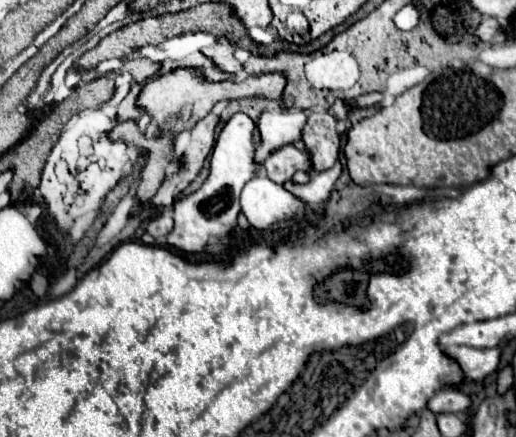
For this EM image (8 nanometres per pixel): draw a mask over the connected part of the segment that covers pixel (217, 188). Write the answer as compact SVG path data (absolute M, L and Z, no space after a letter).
M243 113L233 115L225 127L221 129L213 157L211 157L211 173L205 179L205 183L175 201L173 205L173 231L167 237L167 245L177 249L179 253L199 253L207 245L209 237L219 237L221 243L231 243L235 227L237 227L237 215L241 211L239 207L239 195L243 185L257 177L259 165L253 163L255 145L251 141L251 119Z

